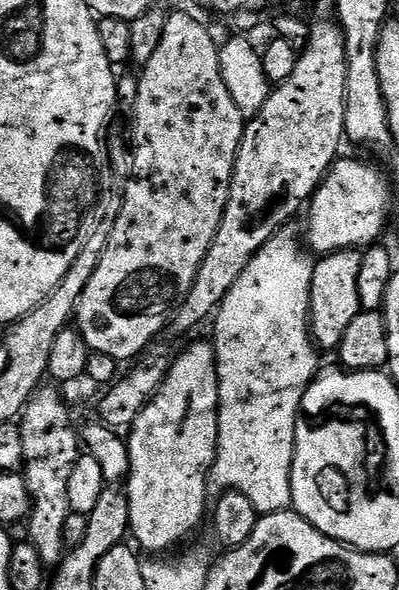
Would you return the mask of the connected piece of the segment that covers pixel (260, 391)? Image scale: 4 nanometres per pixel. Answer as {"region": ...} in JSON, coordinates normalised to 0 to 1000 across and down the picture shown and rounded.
{"region":[[[732,383],[704,386],[692,398],[677,403],[677,410],[667,410],[667,417],[657,417],[642,425],[637,437],[617,451],[617,458],[607,458],[596,478],[586,478],[586,485],[576,485],[576,498],[566,498],[566,505],[554,512],[536,536],[536,549],[541,542],[536,588],[541,592],[551,693],[546,695],[546,736],[541,737],[541,780],[531,785],[526,820],[544,836],[574,831],[604,834],[617,844],[627,844],[627,851],[637,851],[642,866],[652,871],[707,868],[732,861],[732,785],[737,783],[737,763],[742,761],[742,708],[752,703],[752,683],[762,673],[762,663],[772,659],[782,642],[797,636],[797,625],[805,622],[802,610],[792,605],[797,592],[772,553],[784,446],[784,436],[767,425],[754,402],[752,407],[742,402],[742,393],[732,388]]]}

